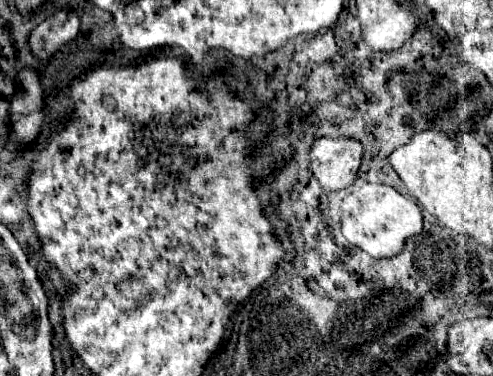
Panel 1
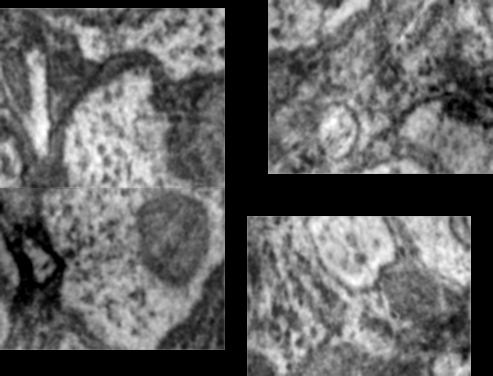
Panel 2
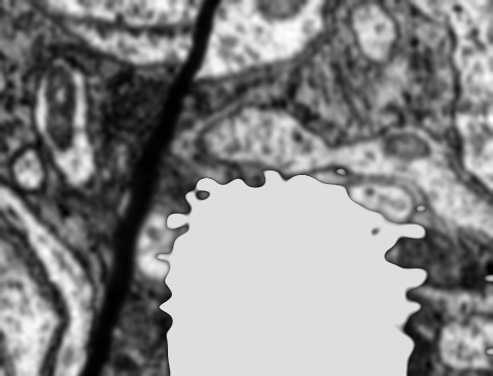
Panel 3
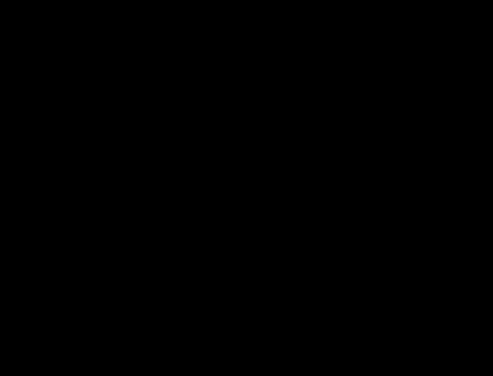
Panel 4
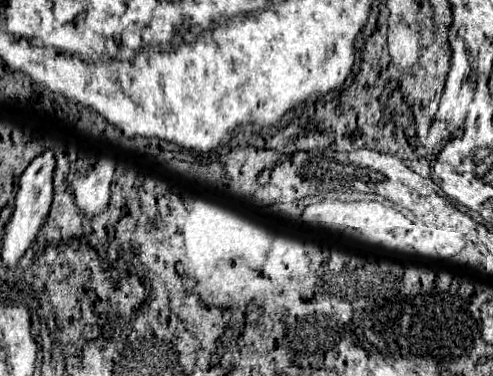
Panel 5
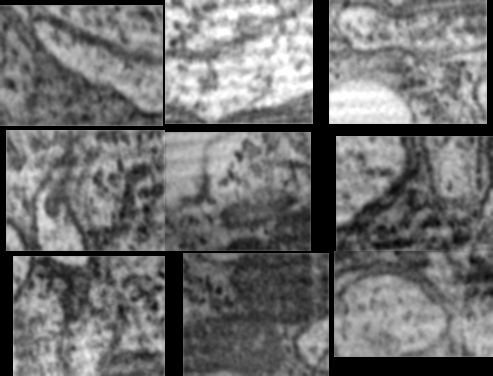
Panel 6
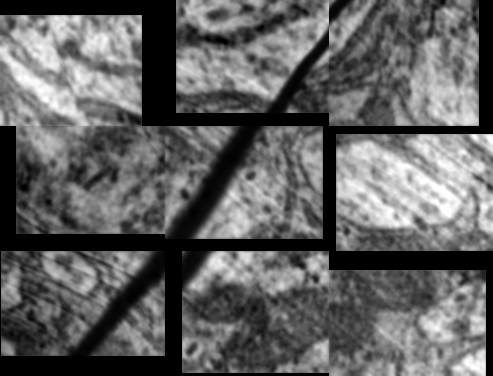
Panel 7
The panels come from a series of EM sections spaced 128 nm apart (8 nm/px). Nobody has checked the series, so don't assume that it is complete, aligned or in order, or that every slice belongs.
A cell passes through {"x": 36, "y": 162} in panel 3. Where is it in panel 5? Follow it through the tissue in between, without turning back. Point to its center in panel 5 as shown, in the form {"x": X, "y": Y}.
{"x": 33, "y": 202}

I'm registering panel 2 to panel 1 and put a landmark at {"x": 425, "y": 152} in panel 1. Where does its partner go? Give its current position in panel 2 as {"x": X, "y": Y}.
{"x": 449, "y": 122}

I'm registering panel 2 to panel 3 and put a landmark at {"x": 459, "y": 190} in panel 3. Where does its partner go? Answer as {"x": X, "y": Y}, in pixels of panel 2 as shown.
{"x": 443, "y": 235}

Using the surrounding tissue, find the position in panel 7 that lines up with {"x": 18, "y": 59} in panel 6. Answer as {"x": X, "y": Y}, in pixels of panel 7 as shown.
{"x": 12, "y": 108}

